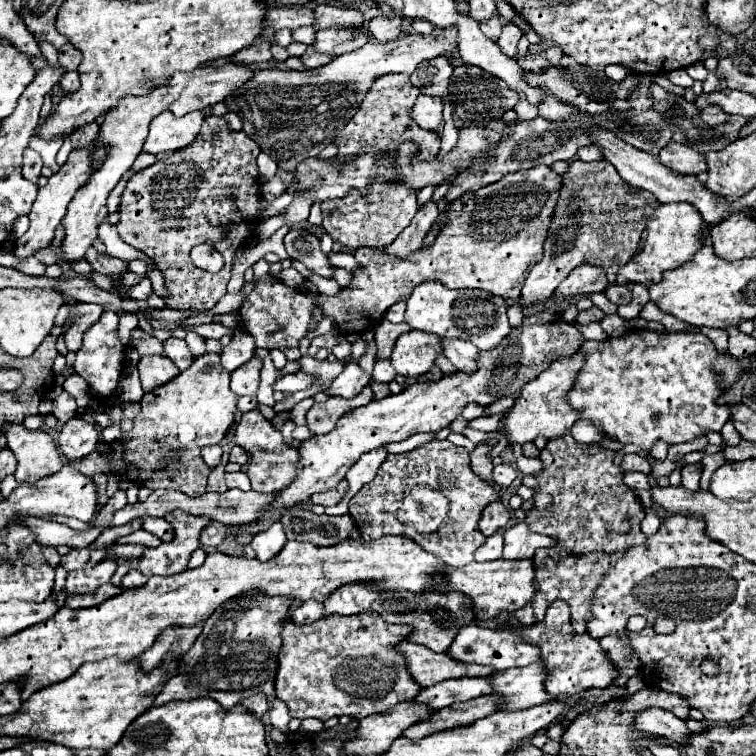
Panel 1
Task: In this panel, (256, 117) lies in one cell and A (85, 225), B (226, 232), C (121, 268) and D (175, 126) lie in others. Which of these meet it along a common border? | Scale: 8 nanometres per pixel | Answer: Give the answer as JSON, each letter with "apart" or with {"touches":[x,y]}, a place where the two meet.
{"A":{"touches":[238,87]},"B":{"touches":[252,140]},"C":"apart","D":"apart"}

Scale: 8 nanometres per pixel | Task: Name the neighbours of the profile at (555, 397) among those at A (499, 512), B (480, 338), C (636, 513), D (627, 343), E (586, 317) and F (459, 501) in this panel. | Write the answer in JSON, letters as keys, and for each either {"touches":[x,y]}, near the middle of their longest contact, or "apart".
{"A":"apart","B":"apart","C":{"touches":[560,436]},"D":{"touches":[573,384]},"E":"apart","F":"apart"}

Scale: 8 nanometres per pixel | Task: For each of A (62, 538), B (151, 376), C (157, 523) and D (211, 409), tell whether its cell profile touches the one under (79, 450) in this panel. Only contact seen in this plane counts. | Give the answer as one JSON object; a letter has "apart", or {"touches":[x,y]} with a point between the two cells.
{"A":"apart","B":"apart","C":"apart","D":{"touches":[82,456]}}

